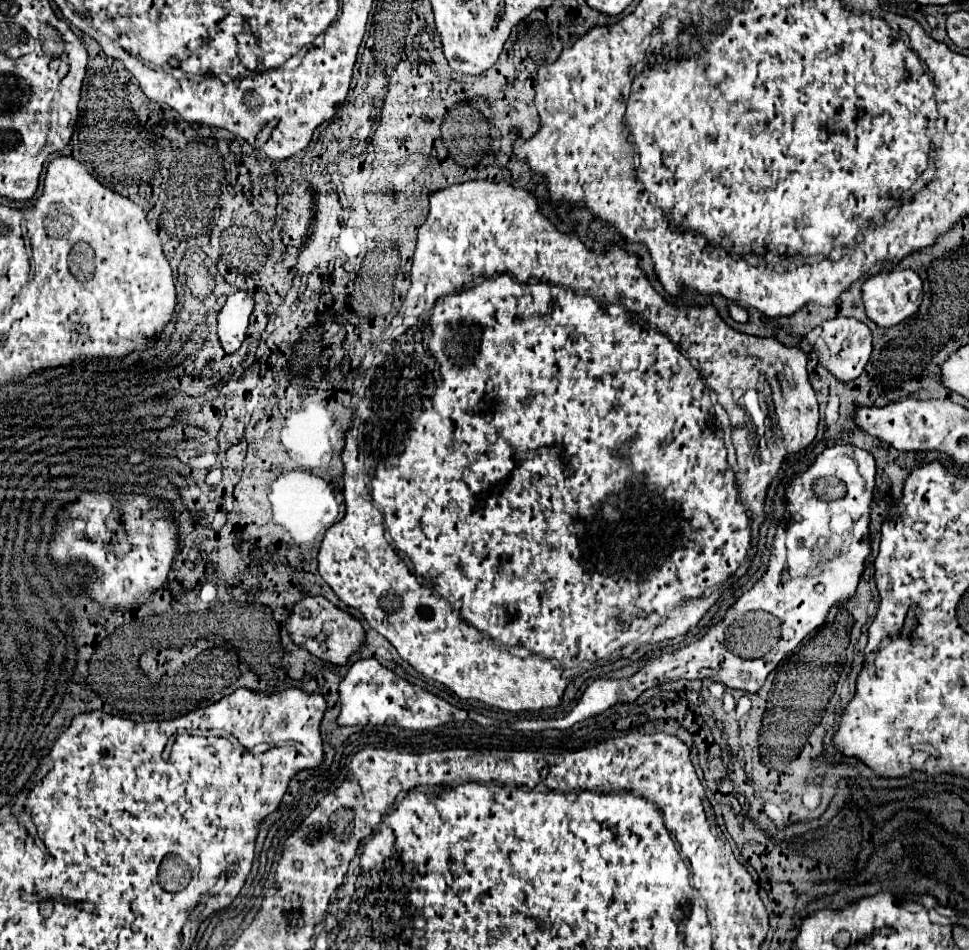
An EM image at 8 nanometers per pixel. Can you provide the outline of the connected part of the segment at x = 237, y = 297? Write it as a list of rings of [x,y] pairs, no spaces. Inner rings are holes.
[[[238,290],[232,296],[228,296],[224,308],[216,316],[216,332],[220,338],[220,344],[226,354],[232,354],[240,348],[246,328],[248,328],[248,318],[252,314],[254,300],[250,292]]]

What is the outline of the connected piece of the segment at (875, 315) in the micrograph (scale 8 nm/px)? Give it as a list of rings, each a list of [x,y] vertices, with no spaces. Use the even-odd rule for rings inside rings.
[[[896,268],[890,272],[878,272],[862,284],[862,302],[864,302],[866,316],[876,326],[882,326],[882,328],[890,328],[894,324],[900,324],[904,318],[912,316],[918,310],[922,296],[924,296],[922,280],[914,270]]]

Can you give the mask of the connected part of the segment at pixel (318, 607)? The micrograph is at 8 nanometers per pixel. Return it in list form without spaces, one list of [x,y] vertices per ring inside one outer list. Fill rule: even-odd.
[[[314,596],[314,598],[304,598],[298,604],[294,604],[292,614],[286,620],[286,630],[292,642],[300,648],[306,648],[312,656],[322,658],[332,664],[346,664],[350,654],[358,652],[362,642],[364,642],[364,628],[362,624],[352,618],[346,610],[332,606],[324,596]],[[302,610],[310,610],[312,618],[300,618]]]

